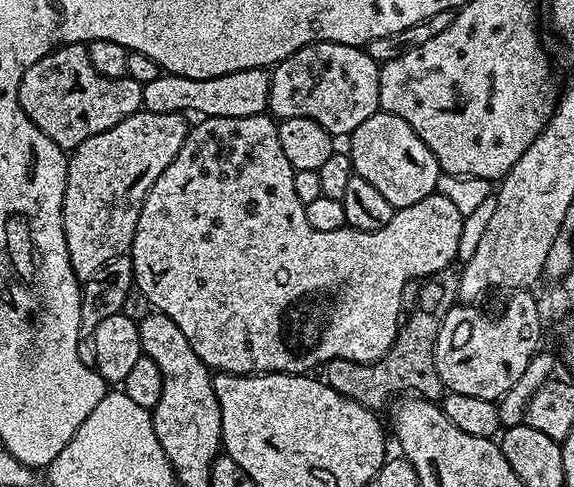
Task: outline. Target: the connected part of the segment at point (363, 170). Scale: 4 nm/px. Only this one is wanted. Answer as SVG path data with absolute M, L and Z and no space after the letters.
M378 112L372 114L353 134L348 135L347 153L353 162L353 173L367 184L373 185L387 199L394 210L402 210L411 204L419 204L427 196L436 191L436 181L442 172L431 148L415 136L411 124L407 120L399 120L399 116Z

